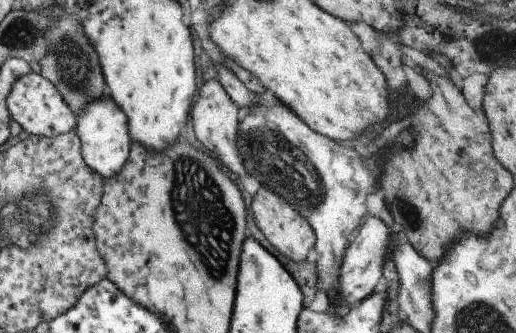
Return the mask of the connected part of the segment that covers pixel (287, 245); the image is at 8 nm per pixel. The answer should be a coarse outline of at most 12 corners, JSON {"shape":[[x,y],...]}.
{"shape":[[261,186],[252,212],[274,248],[306,260],[315,232],[288,201]]}

